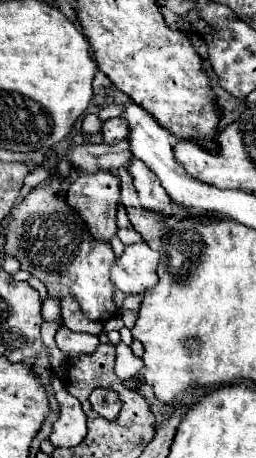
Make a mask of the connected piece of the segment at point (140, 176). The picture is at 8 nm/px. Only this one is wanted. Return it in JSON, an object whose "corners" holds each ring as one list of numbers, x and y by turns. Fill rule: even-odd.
{"corners":[[136,156,130,160,126,170,134,178,134,186,138,190,140,200,142,200,142,208,162,212,162,208,166,206,166,200,170,200,170,198,168,198,166,190,160,186,158,176]]}

